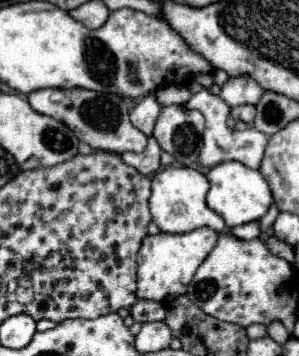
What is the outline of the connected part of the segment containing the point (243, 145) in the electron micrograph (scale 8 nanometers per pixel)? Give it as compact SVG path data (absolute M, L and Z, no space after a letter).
M201 89L199 93L195 93L191 97L191 101L185 105L187 109L197 109L205 115L205 121L207 121L207 127L205 127L205 133L203 133L203 149L201 149L201 165L205 167L215 167L223 161L241 161L243 165L251 167L251 169L259 169L261 165L261 159L263 159L263 151L265 151L265 145L267 145L267 135L265 133L259 133L257 129L249 127L247 131L237 131L237 129L229 129L227 127L227 117L229 117L229 105L217 97L217 95L211 95L207 89Z

